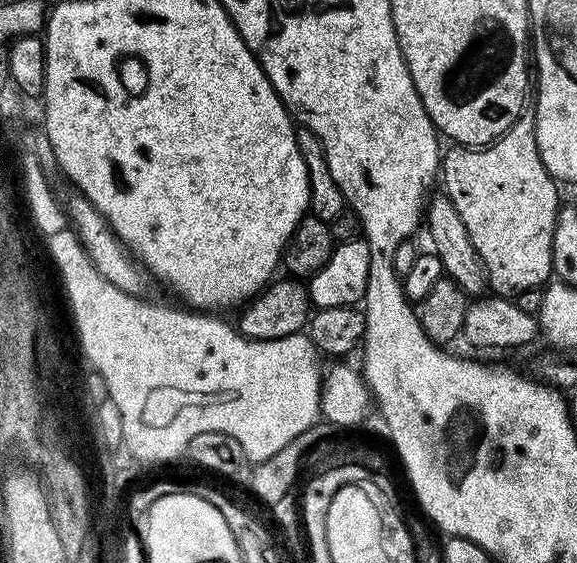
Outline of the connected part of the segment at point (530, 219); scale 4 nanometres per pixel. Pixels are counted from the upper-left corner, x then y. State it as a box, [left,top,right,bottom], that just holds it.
[440,110,560,295]

